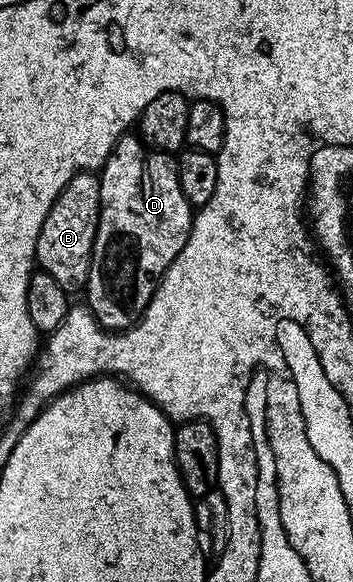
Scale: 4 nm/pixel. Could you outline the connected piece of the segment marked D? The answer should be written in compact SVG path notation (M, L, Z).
M137 135L118 138L98 182L100 215L84 301L106 330L125 331L138 324L166 269L180 255L190 234L192 207L180 191L175 158L151 149Z

